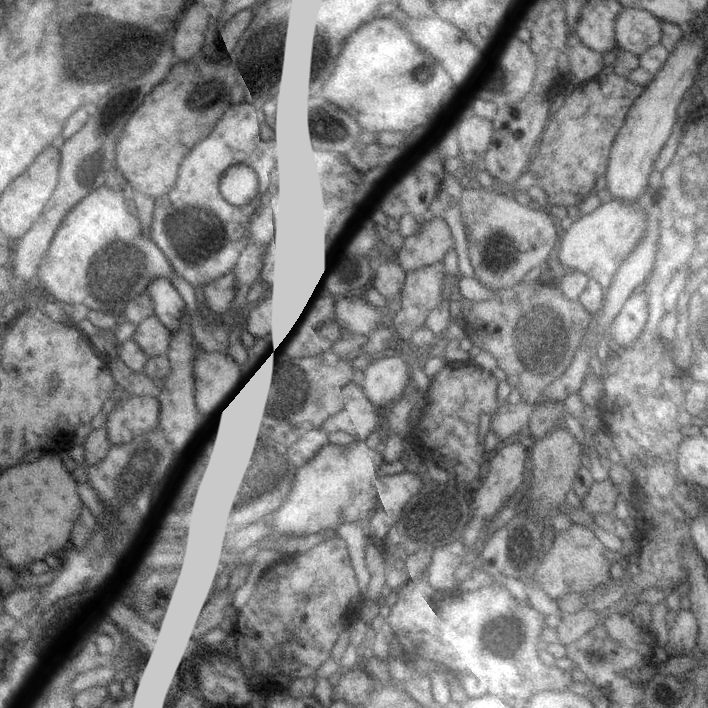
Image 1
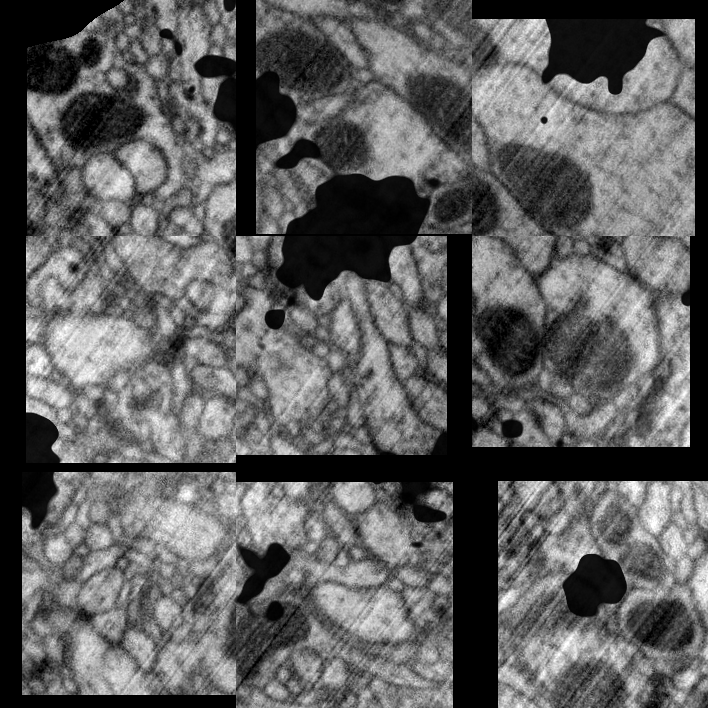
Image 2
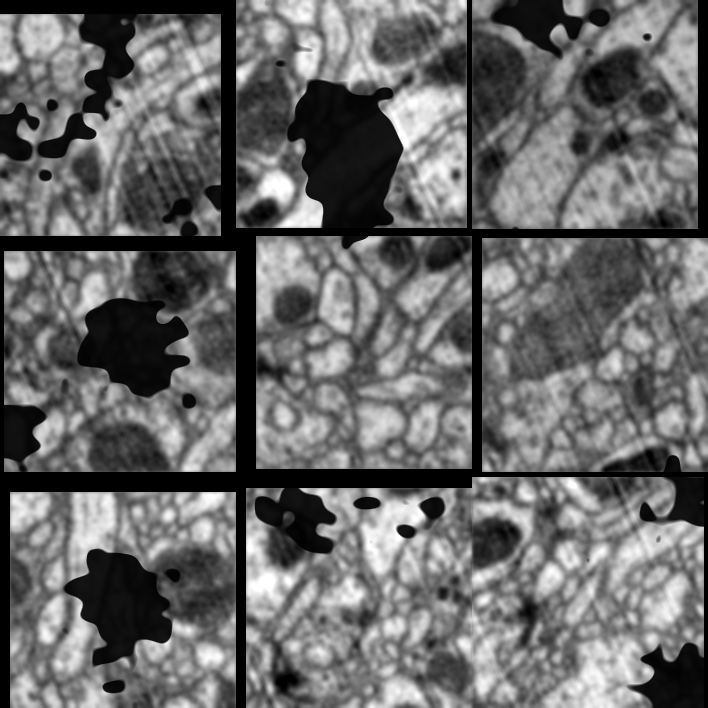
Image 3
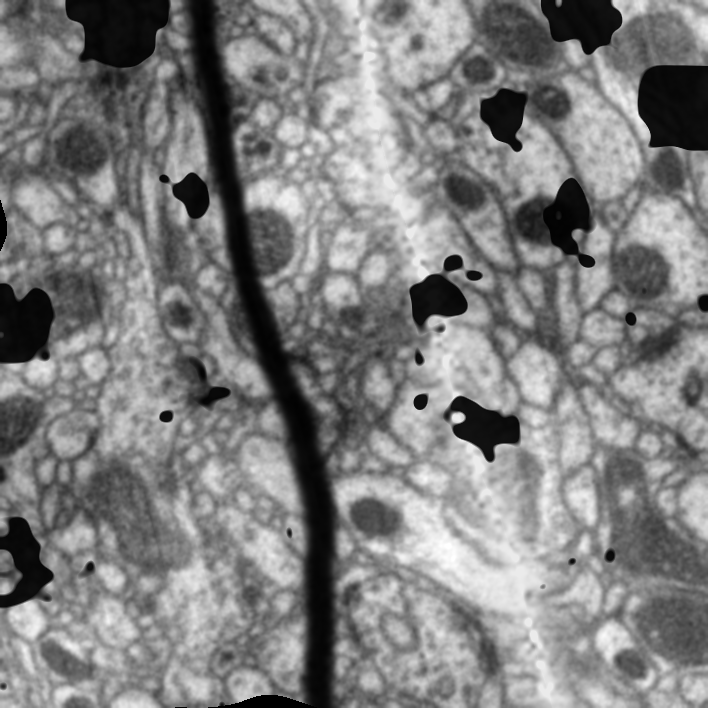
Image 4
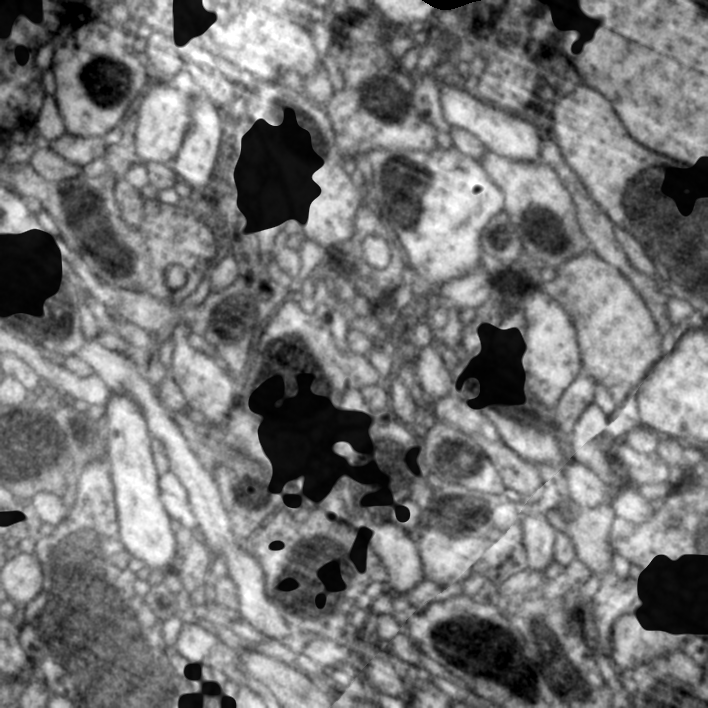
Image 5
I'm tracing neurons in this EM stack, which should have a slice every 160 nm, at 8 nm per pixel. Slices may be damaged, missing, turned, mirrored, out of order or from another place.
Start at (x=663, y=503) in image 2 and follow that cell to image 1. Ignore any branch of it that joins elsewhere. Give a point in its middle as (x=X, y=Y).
(x=136, y=415)

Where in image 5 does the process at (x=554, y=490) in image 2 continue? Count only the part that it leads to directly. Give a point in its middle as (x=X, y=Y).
(x=589, y=532)

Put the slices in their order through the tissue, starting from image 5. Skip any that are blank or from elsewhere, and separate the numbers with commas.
5, 3, 4, 1, 2

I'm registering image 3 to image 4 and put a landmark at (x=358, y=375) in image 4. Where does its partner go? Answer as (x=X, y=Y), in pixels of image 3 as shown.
(x=74, y=400)

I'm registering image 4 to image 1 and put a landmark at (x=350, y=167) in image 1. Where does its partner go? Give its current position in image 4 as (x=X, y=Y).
(x=448, y=107)

